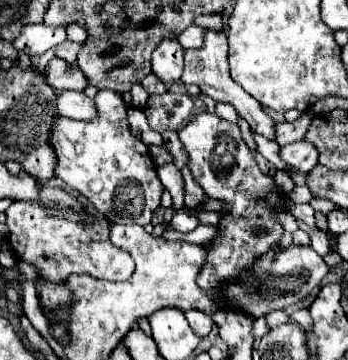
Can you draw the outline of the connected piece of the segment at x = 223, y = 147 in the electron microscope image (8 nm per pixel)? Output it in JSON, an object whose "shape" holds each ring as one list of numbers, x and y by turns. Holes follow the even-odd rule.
{"shape":[[200,113,190,119,182,131,178,131,178,137,188,153,186,167,192,171,192,177,200,183,208,197,222,201,218,235,208,245,208,261,204,261,204,271,200,271,200,279,196,281,200,287,204,287,204,291,220,291,224,283,250,269,252,263,284,235,284,229,278,221,278,213,286,211,282,191,276,187,272,177,260,171,250,149,242,141,236,123,228,123,212,113],[254,227,268,227,270,233,256,237,252,233]]}

